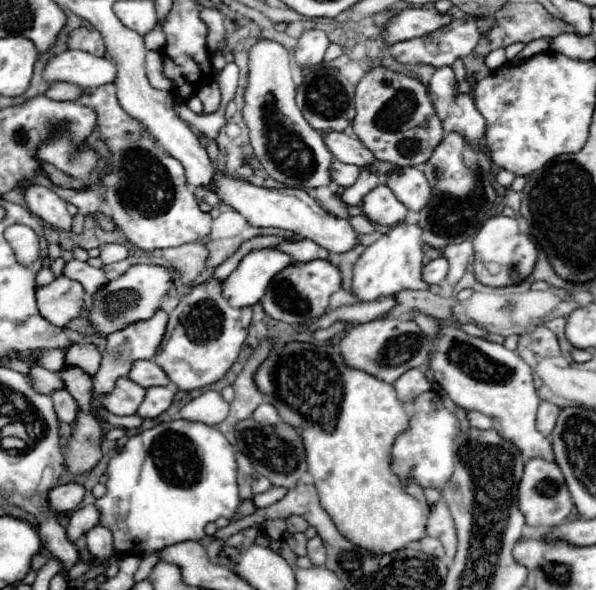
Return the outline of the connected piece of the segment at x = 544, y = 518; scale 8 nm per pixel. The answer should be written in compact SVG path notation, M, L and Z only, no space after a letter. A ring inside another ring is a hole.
M541 457L527 461L517 497L519 497L519 509L525 515L527 525L533 525L533 527L555 527L563 523L573 509L573 499L565 487L565 479L561 475L559 465L555 461L547 461Z

